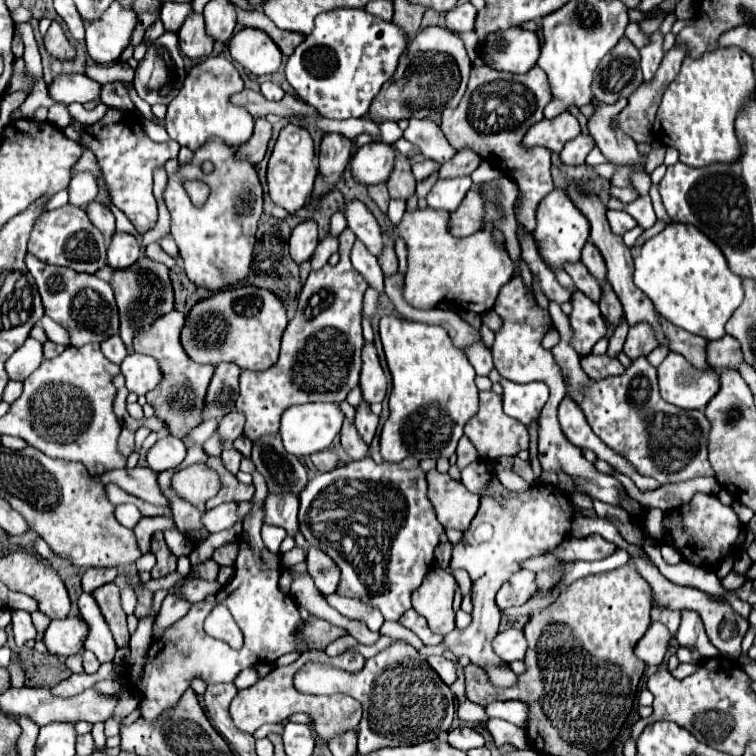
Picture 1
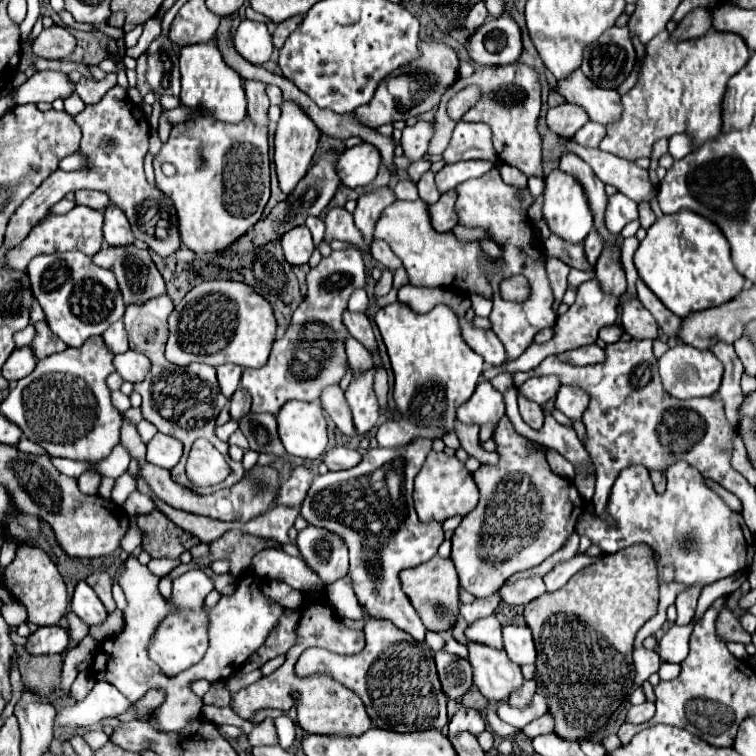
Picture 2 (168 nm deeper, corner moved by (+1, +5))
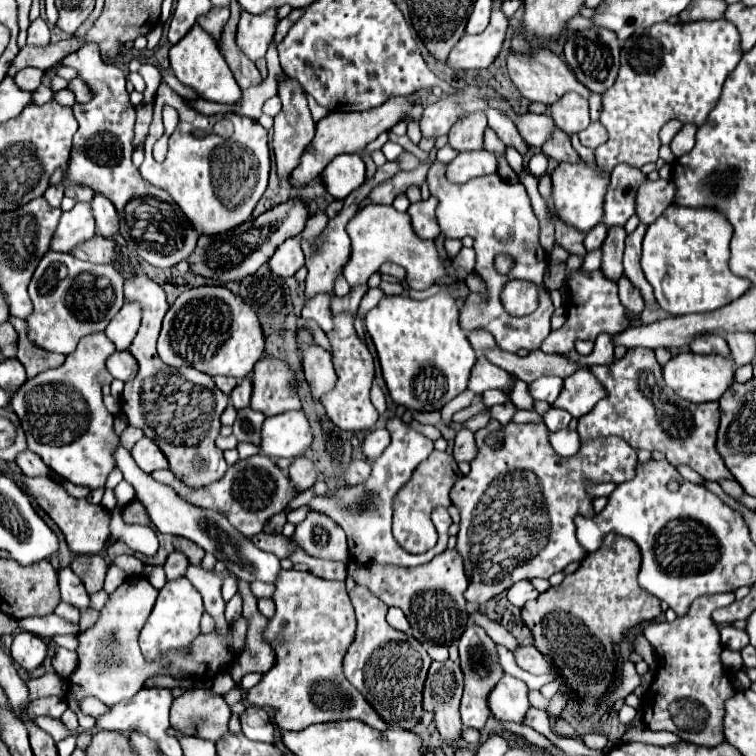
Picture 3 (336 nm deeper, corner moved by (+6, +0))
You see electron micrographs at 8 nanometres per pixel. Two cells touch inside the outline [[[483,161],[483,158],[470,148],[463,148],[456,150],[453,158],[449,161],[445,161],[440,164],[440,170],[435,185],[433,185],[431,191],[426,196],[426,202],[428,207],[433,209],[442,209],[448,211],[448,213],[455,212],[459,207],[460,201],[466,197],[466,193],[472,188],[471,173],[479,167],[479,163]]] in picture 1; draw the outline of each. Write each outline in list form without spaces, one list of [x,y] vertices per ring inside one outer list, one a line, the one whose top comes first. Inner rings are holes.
[[[470,148],[456,150],[453,158],[440,164],[438,175],[442,179],[454,179],[454,177],[471,176],[471,173],[479,167],[483,158]]]
[[[471,176],[454,177],[454,179],[437,179],[426,196],[428,207],[442,209],[448,213],[455,212],[460,201],[472,188]]]

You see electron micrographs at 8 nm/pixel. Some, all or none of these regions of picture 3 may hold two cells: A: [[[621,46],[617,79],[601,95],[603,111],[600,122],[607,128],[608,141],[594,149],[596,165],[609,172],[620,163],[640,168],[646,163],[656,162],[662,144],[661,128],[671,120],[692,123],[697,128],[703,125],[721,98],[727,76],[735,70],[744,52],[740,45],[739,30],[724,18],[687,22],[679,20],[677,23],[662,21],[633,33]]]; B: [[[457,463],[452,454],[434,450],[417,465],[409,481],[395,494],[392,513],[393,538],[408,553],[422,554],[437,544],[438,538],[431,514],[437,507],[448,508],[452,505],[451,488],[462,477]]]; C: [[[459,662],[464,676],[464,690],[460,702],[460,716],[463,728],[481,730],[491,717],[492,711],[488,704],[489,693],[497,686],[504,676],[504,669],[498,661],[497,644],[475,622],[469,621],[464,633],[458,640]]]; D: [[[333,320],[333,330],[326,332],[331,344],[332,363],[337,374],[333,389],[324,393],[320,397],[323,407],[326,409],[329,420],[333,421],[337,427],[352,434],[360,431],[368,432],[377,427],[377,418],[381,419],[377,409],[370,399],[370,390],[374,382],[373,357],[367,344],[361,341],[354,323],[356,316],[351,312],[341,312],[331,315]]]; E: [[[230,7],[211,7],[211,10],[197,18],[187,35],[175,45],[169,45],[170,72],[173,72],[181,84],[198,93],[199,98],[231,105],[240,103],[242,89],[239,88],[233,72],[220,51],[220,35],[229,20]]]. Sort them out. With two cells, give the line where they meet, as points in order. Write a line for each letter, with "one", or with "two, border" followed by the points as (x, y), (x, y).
A: one
B: one
C: one
D: one
E: two, border (196, 24), (204, 28), (218, 42)

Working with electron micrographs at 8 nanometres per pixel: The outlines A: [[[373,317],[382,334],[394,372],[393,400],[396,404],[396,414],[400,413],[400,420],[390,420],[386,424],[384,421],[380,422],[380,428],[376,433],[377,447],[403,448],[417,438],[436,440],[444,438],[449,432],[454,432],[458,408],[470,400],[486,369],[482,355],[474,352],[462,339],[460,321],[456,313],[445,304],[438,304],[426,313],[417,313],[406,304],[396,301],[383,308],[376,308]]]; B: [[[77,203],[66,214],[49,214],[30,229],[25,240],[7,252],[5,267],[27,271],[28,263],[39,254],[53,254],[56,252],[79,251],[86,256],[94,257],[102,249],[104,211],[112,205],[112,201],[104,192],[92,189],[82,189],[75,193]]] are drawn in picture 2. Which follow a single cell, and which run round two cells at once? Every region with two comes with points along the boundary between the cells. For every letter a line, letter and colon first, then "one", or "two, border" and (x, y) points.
A: one
B: two, border (77, 205), (83, 204), (102, 213)

